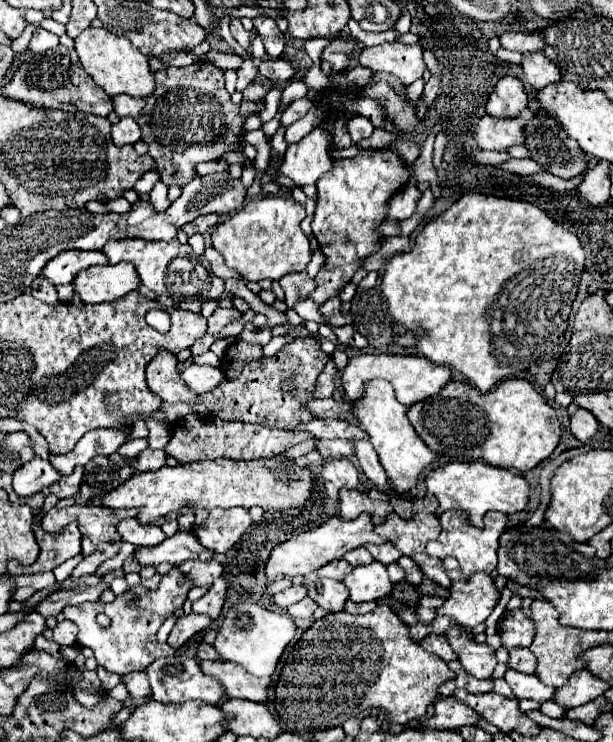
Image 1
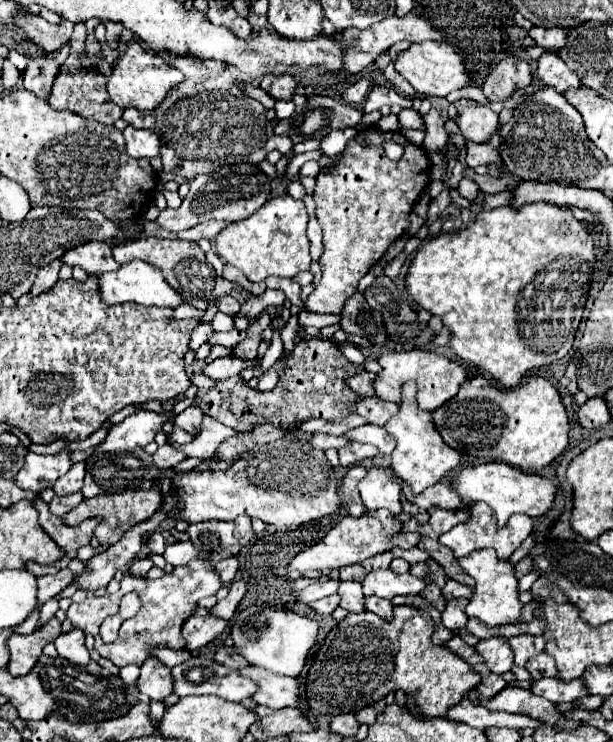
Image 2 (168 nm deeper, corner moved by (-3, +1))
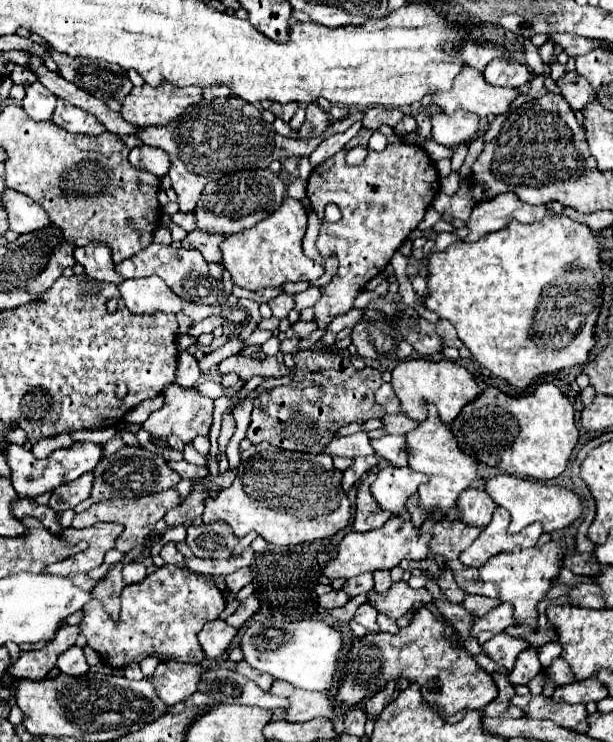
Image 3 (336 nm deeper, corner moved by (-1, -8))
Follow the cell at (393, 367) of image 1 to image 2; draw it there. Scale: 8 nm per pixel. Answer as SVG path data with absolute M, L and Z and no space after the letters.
M412 350L412 352L386 352L378 358L378 364L382 366L382 370L376 374L376 380L372 382L374 394L380 400L390 400L390 402L400 402L400 386L408 380L414 380L418 386L418 404L422 410L432 412L436 410L440 404L444 404L446 400L450 400L454 396L454 392L458 392L458 386L466 380L466 372L464 368L454 362L448 360L444 356L438 356L434 352L426 352L426 350Z

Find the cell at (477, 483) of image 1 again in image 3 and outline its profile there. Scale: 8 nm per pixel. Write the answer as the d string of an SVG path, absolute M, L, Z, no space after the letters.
M504 473L504 475L492 477L486 483L484 489L490 493L490 497L500 507L510 511L512 523L508 527L508 533L518 533L518 531L522 531L524 527L528 527L532 523L542 523L544 531L552 533L552 531L570 527L582 515L582 501L580 501L580 497L574 491L564 489L564 487L550 487L550 485L538 483L538 481L520 479L520 477Z

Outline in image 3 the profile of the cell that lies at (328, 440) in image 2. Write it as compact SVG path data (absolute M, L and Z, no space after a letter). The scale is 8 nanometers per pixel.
M358 431L354 435L346 435L346 437L336 437L328 449L326 449L328 455L342 455L342 457L360 457L360 455L374 455L374 449L368 441L368 435L366 431Z

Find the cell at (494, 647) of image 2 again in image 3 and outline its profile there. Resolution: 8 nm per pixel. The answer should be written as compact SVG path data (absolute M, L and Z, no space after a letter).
M500 633L500 635L496 635L496 637L492 637L490 641L484 643L488 657L492 657L492 661L506 667L508 671L514 667L518 653L522 653L526 647L530 647L530 645L524 639L512 637L512 635L506 635L506 633Z

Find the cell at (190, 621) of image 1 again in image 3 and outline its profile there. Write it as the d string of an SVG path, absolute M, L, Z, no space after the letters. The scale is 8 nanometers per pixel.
M214 619L214 621L208 621L208 625L204 625L198 639L200 639L200 645L202 645L206 657L220 657L228 649L228 645L236 637L236 633L238 633L238 629L226 625L226 621Z

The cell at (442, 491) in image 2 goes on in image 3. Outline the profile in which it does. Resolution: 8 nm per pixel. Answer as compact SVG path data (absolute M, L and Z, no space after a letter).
M484 487L468 489L458 499L458 509L462 513L462 521L466 521L468 525L488 525L496 507L498 507L496 501L492 501L492 497L488 497L488 493L484 493Z

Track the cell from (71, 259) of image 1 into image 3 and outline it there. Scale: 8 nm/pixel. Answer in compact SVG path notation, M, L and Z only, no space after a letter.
M88 243L86 247L76 247L74 257L76 257L76 263L80 263L84 267L84 271L86 271L88 277L120 285L124 281L124 277L120 277L114 271L114 261L112 261L112 257L110 257L108 251L110 249L106 245Z

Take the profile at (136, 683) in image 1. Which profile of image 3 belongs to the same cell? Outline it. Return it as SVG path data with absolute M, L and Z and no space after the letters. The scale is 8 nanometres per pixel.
M162 661L156 673L150 677L158 691L158 697L166 705L176 705L198 691L198 683L204 669L200 665L188 665L178 661Z

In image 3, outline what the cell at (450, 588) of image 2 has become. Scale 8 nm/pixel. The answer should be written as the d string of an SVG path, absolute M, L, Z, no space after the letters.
M466 595L466 599L462 601L462 605L464 605L470 613L482 617L482 615L486 615L488 611L492 611L494 607L498 607L500 601L498 601L498 599L488 599L488 597L478 597L478 595Z

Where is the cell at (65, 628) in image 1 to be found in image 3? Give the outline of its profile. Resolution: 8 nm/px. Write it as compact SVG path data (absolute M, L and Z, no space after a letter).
M70 647L66 653L62 653L58 657L58 669L66 675L84 675L88 671L88 663L86 663L86 657L82 653L80 647Z

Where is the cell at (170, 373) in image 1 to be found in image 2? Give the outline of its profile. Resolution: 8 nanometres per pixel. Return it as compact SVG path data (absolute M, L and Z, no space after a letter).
M306 338L300 340L292 352L284 354L284 374L280 376L274 390L260 392L250 388L248 382L240 376L228 380L210 380L202 374L192 374L192 386L198 388L194 396L194 406L204 414L210 414L224 426L230 426L238 432L248 432L256 424L274 424L282 428L298 426L310 418L322 420L342 420L354 414L354 404L358 394L352 392L344 380L360 372L362 368L348 362L340 348L326 338Z

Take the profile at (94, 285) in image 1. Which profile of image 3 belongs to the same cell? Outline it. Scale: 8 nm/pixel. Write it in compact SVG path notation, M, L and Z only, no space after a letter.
M152 275L152 277L142 277L142 279L126 279L122 285L120 285L120 295L122 299L126 301L126 307L132 311L132 313L138 313L138 315L144 315L144 313L156 313L156 311L164 311L164 313L184 313L188 315L192 321L202 321L206 317L212 317L212 315L218 315L222 317L224 321L232 323L232 325L244 325L248 321L248 313L240 307L232 307L232 309L226 309L226 307L218 307L218 305L196 305L196 303L190 303L190 301L184 301L180 299L160 277Z

